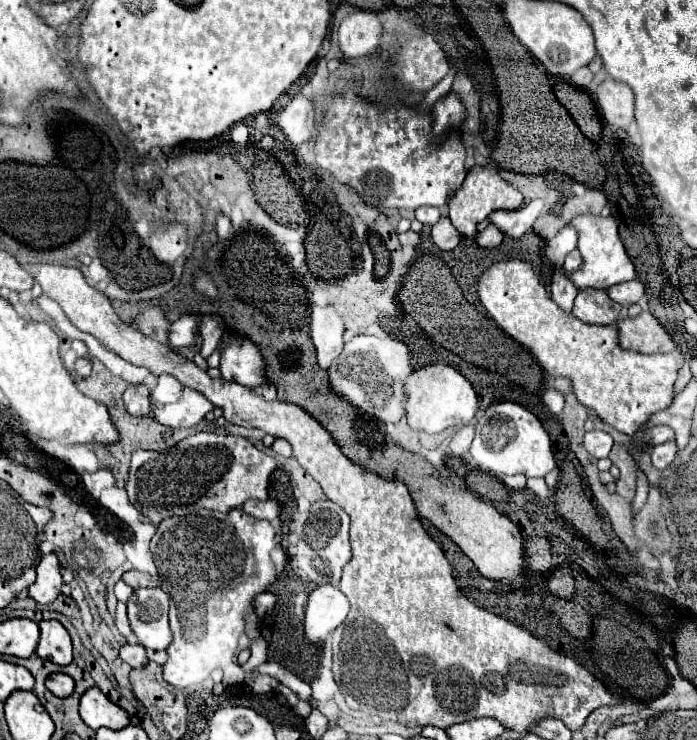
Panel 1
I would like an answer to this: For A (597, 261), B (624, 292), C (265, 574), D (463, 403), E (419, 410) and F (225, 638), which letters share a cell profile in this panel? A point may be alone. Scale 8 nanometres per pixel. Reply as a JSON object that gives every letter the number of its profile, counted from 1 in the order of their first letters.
{"A":1,"B":2,"C":3,"D":4,"E":4,"F":3}

